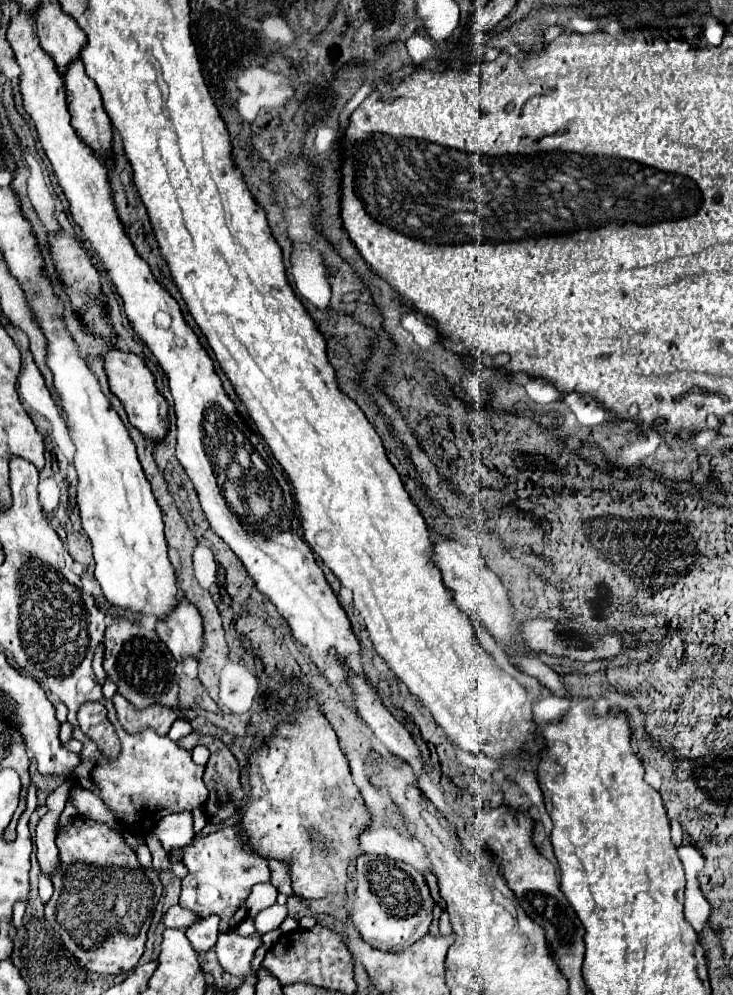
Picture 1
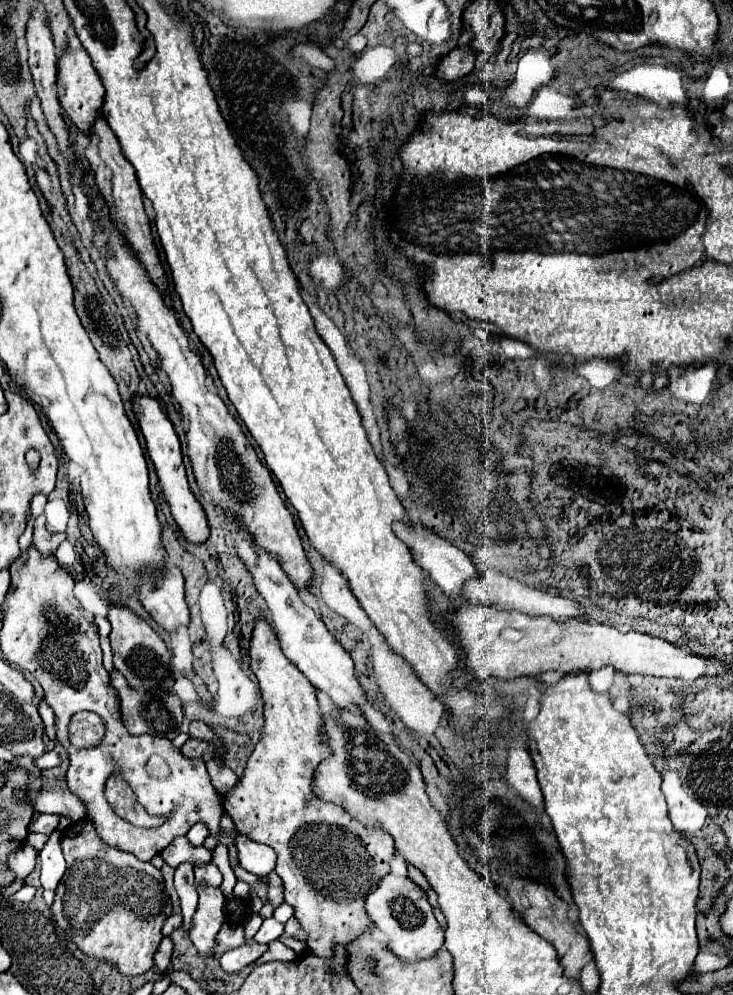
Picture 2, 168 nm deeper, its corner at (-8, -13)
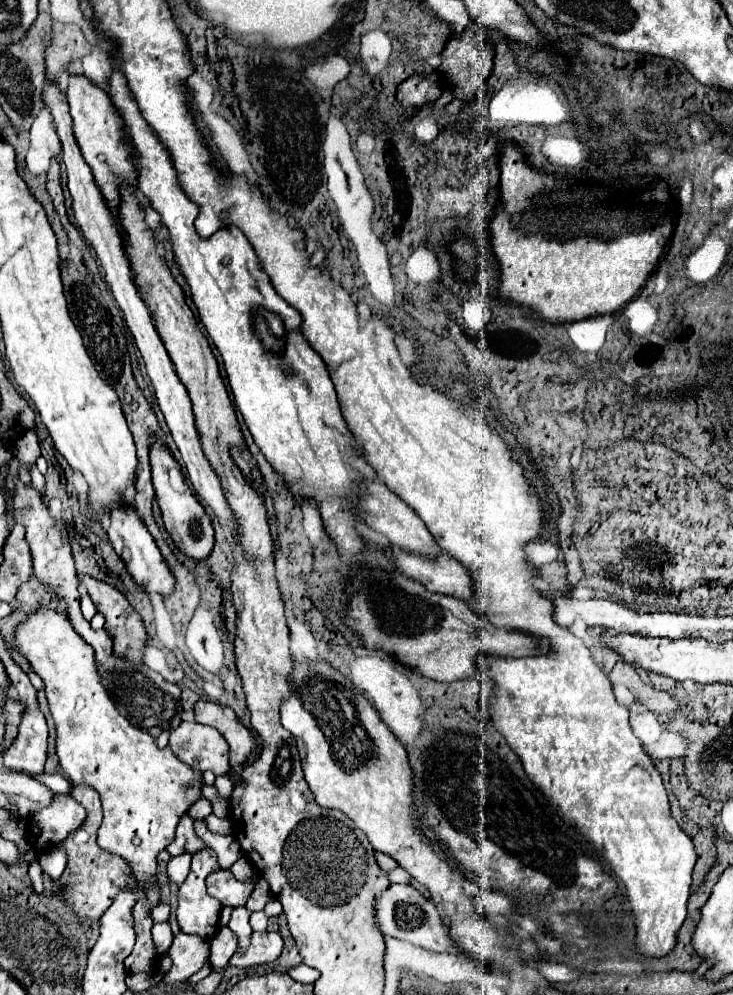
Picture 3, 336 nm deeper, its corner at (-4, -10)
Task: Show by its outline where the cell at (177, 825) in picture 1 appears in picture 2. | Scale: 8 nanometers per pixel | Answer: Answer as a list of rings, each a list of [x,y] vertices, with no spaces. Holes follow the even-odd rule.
[[[196,823],[190,831],[188,831],[188,839],[190,839],[190,843],[192,845],[202,845],[204,843],[204,839],[210,835],[210,831],[208,831],[208,827],[204,825],[204,823]]]

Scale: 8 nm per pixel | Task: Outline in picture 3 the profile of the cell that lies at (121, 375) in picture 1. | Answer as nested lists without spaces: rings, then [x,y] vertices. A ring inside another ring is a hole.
[[[160,438],[152,440],[150,466],[152,466],[152,484],[154,484],[154,490],[156,490],[158,506],[162,510],[164,528],[168,530],[170,538],[174,540],[174,544],[178,546],[178,550],[182,554],[186,554],[186,556],[190,556],[194,560],[204,560],[212,552],[212,546],[214,546],[212,520],[206,514],[204,506],[196,500],[196,496],[192,496],[192,490],[184,482],[180,464],[176,462],[172,452],[168,450],[168,446]]]

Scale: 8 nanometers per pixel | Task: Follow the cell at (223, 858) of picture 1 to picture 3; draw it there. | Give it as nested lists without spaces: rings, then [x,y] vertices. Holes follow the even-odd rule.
[[[188,814],[182,816],[182,820],[180,820],[180,824],[176,828],[176,838],[168,846],[170,856],[178,856],[178,854],[184,854],[184,852],[194,854],[200,852],[200,850],[206,850],[206,848],[208,846],[204,844],[204,840],[198,838],[196,832],[194,832],[194,820]]]

